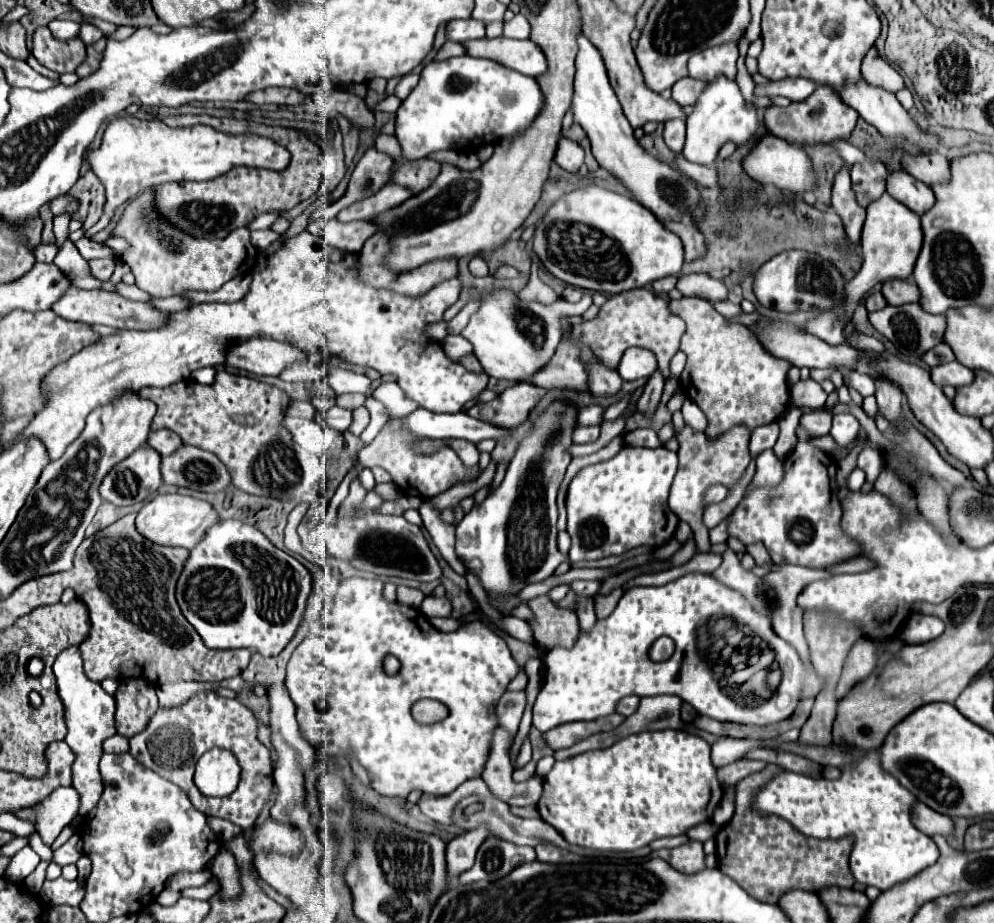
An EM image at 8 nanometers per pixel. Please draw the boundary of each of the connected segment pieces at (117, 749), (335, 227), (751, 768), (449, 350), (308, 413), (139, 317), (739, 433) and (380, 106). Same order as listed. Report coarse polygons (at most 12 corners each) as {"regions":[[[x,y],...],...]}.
{"regions":[[[112,735],[103,742],[103,752],[128,753],[128,739]],[[312,221],[306,231],[360,253],[380,227],[368,221]],[[740,759],[718,769],[720,785],[736,785],[762,771],[762,761]],[[448,335],[442,341],[444,353],[454,363],[472,355],[472,343],[462,335]],[[290,401],[284,415],[314,419],[314,407],[306,401]],[[68,291],[52,311],[116,329],[160,327],[168,313],[116,293]],[[748,427],[706,441],[680,435],[668,505],[710,551],[712,485],[732,489],[750,463]],[[396,95],[386,97],[376,103],[372,111],[394,113],[400,107],[400,99]]]}

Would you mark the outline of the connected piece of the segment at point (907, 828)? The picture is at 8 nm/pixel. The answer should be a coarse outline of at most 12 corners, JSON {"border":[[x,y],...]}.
{"border":[[868,751],[836,781],[778,773],[760,813],[818,839],[854,835],[880,891],[936,863],[916,803]]}

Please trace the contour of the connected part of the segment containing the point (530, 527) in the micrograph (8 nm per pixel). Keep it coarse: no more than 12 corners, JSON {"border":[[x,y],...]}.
{"border":[[554,401],[456,525],[496,597],[548,579],[576,407]]}

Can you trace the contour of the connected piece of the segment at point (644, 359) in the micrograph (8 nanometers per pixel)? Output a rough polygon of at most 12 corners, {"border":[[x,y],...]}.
{"border":[[628,349],[618,373],[624,381],[648,379],[656,357],[648,349]]}

